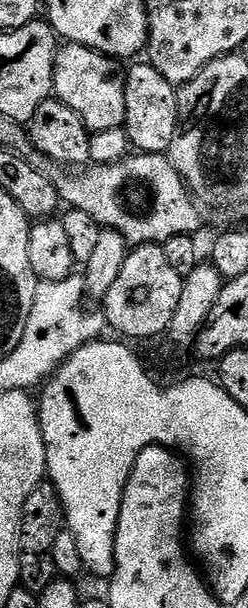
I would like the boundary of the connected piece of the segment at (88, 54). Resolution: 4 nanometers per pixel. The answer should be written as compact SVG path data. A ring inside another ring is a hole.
M64 42L55 52L54 98L59 99L85 124L88 132L123 127L125 121L125 71L120 60L102 55L80 43Z

